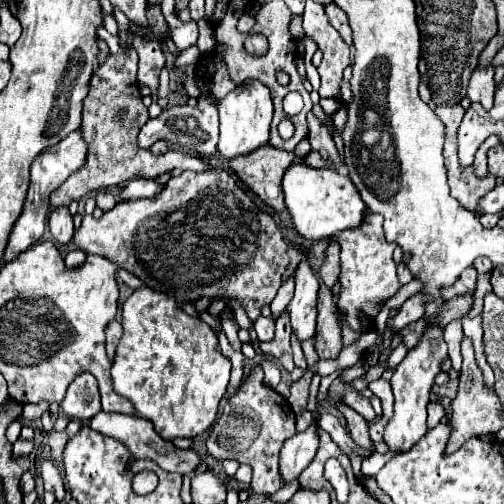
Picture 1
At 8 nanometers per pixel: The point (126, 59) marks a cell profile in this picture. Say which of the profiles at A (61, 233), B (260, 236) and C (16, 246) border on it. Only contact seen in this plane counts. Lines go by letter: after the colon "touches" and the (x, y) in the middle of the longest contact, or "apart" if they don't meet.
A: touches (59, 206)
B: touches (199, 171)
C: touches (74, 170)

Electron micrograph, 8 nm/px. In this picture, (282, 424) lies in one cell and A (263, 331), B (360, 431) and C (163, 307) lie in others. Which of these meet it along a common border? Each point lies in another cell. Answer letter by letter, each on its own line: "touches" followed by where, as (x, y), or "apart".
A: apart
B: apart
C: touches (215, 419)

